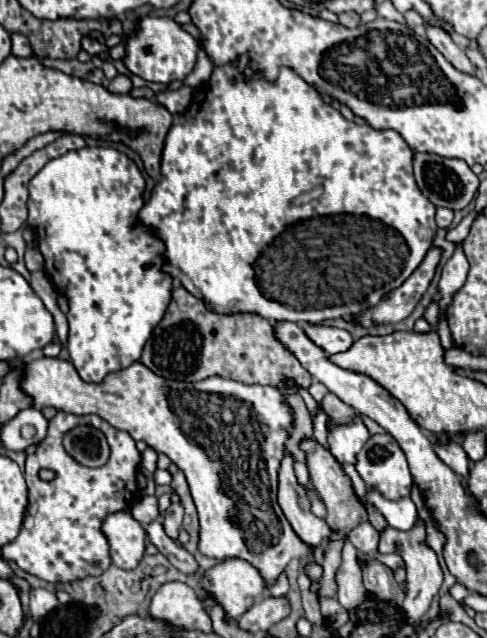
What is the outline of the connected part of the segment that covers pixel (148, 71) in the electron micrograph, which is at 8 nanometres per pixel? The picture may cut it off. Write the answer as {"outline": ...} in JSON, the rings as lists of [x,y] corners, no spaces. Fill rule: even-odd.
{"outline":[[[153,16],[139,20],[135,34],[125,36],[125,44],[127,44],[127,56],[123,58],[125,66],[133,74],[149,82],[159,82],[159,84],[185,80],[185,76],[191,74],[197,62],[197,52],[199,52],[199,42],[191,34],[187,34],[175,20],[153,18]]]}

